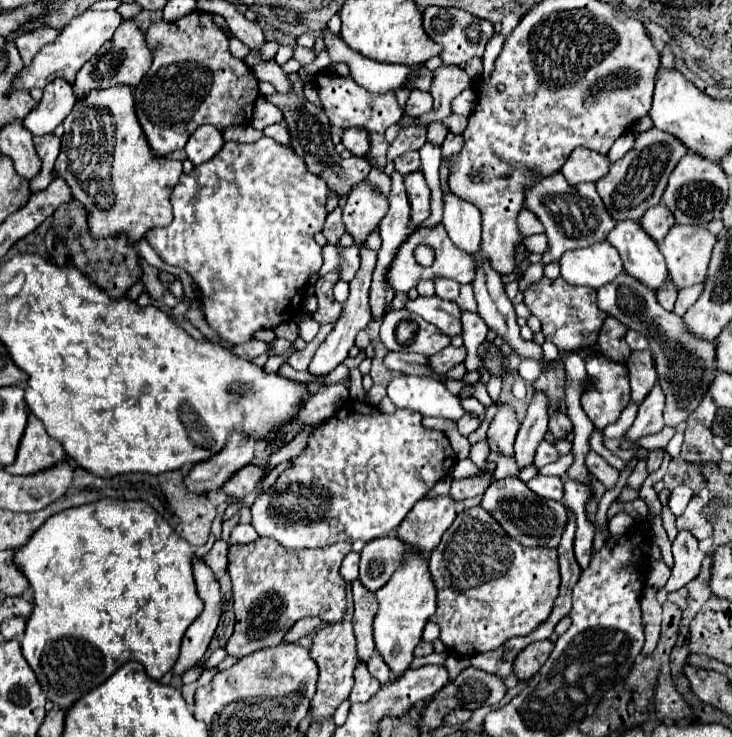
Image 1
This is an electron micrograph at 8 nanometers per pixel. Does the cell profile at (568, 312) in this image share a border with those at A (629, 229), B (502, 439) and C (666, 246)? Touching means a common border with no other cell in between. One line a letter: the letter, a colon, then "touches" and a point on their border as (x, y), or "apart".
A: apart
B: apart
C: apart

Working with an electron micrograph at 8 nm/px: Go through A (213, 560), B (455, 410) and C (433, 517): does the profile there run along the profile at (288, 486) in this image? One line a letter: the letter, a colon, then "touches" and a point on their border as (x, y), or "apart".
A: apart
B: touches (411, 410)
C: touches (409, 512)

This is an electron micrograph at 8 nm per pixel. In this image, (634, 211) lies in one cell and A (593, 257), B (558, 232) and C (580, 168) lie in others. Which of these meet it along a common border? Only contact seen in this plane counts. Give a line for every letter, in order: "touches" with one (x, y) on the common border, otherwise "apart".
A: apart
B: touches (604, 203)
C: touches (605, 174)

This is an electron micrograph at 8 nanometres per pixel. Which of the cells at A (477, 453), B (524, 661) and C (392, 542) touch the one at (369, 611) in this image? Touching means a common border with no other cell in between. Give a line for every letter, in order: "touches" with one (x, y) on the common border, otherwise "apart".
A: apart
B: apart
C: touches (364, 585)

